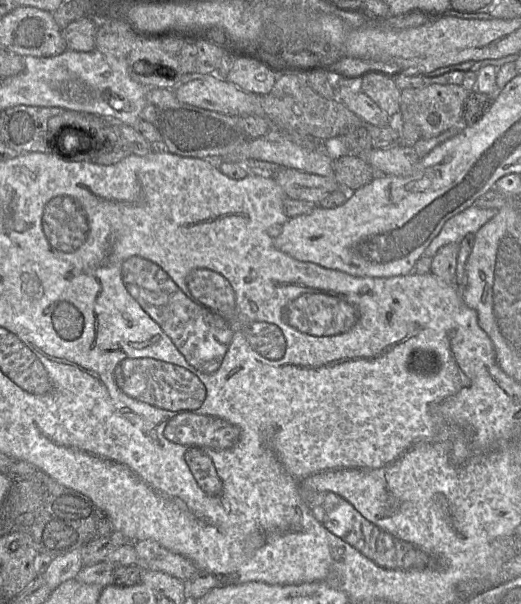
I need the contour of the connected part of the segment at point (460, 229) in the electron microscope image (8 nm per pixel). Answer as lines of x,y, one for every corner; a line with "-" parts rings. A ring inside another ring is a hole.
475,205
468,207
445,222
441,231
431,241
423,255
432,258
442,246
460,243
470,233
475,235
496,213
497,209
494,208
479,208

